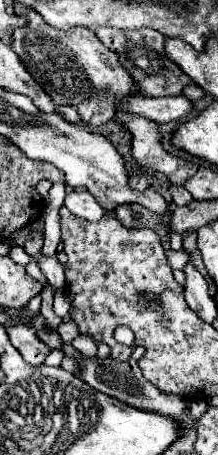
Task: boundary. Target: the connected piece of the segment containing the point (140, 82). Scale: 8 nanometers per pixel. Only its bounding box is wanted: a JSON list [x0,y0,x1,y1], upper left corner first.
[95,27,191,97]

